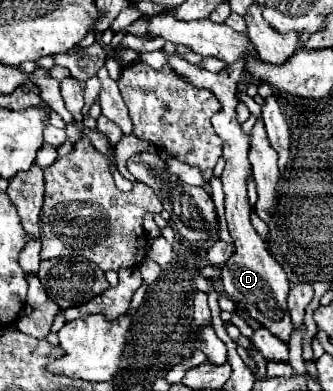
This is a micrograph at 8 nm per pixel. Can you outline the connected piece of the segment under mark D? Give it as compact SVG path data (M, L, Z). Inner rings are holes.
M173 54L169 56L169 64L175 72L187 76L191 80L193 86L197 88L207 88L211 90L219 102L223 104L221 112L213 116L213 128L219 134L219 138L223 140L223 158L225 158L225 170L221 174L223 180L223 190L225 190L225 218L227 218L227 226L229 226L229 234L233 238L235 244L235 254L225 262L223 266L223 290L227 292L229 298L235 298L239 304L243 304L243 308L263 324L263 328L267 328L273 336L277 336L283 342L291 340L291 334L295 330L291 316L289 316L289 308L287 308L287 294L289 294L289 280L285 270L281 268L281 264L271 258L267 244L259 238L259 234L255 232L255 228L249 222L249 202L247 202L247 178L251 174L251 164L249 164L249 134L245 134L241 130L241 124L235 118L235 108L237 108L237 82L241 78L241 74L245 70L243 58L237 60L237 64L228 64L225 72L221 74L213 74L207 72L203 68L199 68L199 64L189 64L183 56Z

